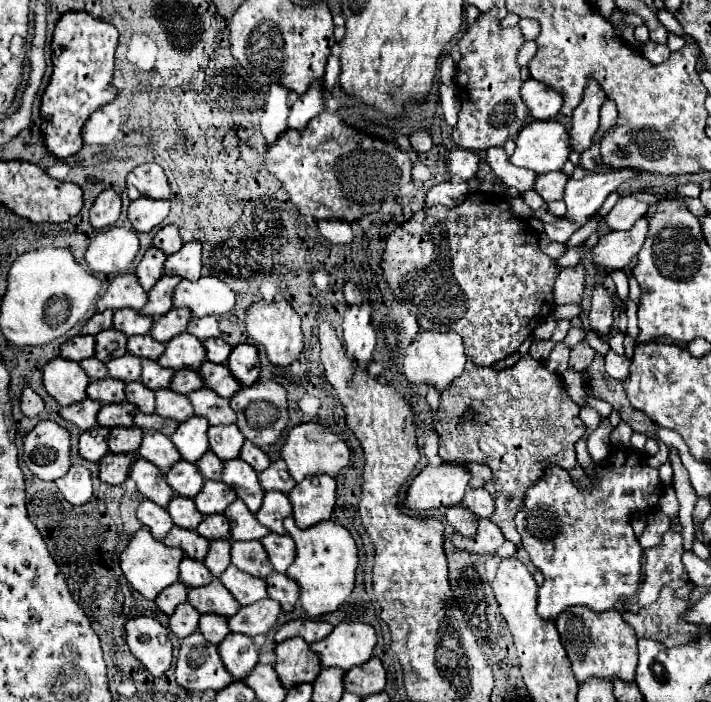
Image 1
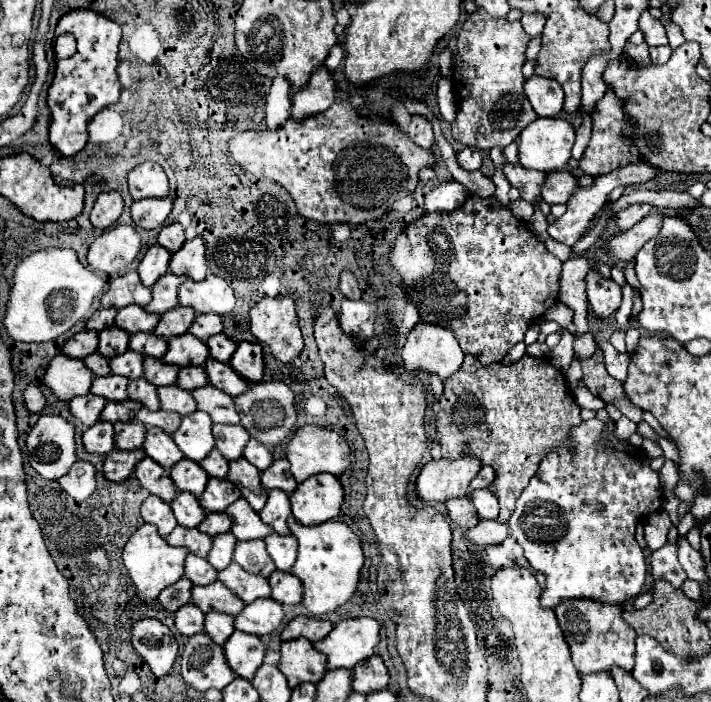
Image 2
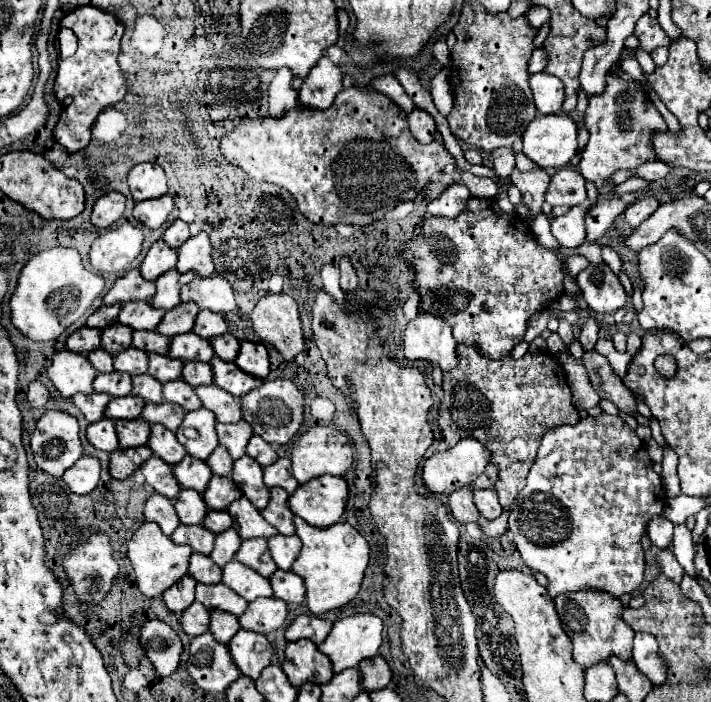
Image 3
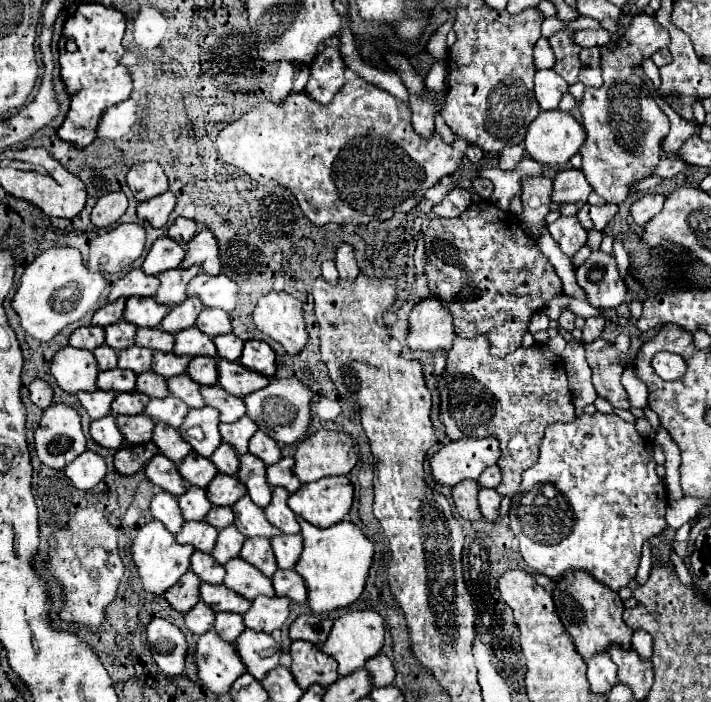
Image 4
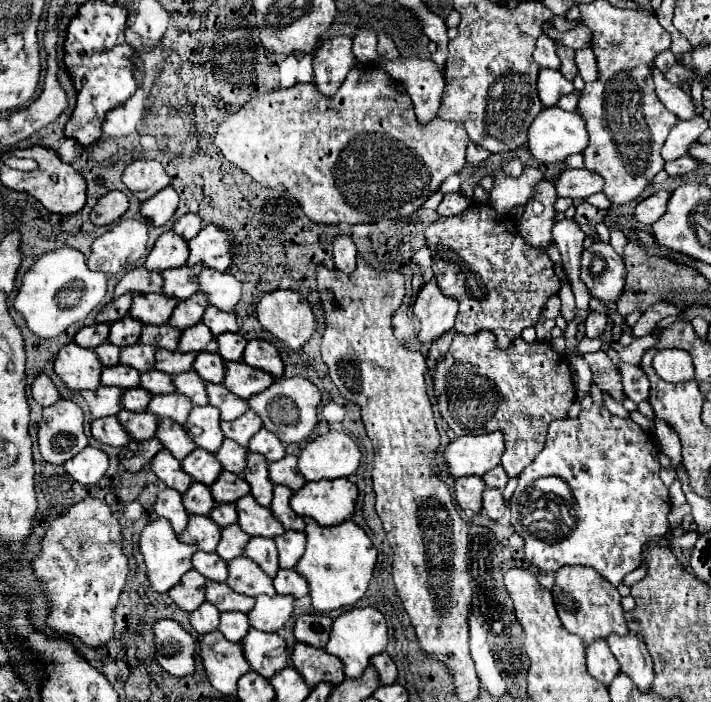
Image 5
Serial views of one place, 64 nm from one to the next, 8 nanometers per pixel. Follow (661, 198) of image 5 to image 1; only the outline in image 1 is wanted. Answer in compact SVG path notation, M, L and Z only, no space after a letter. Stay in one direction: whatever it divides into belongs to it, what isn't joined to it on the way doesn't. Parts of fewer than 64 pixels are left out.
M620 196L618 204L606 216L606 224L610 230L628 230L634 226L636 220L646 216L646 212L648 212L646 202L638 202L630 196L626 196L626 198Z

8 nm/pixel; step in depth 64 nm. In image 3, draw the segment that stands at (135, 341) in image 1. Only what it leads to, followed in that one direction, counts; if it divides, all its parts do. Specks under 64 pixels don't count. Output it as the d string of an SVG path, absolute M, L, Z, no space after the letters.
M136 330L136 332L132 334L132 344L134 344L134 348L146 350L146 352L168 354L170 338L158 334L156 330Z

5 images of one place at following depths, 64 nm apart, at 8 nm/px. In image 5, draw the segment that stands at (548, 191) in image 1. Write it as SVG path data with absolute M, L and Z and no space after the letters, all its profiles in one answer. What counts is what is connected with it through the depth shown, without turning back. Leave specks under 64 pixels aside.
M586 168L564 170L556 182L558 196L566 196L566 198L574 198L574 200L602 192L602 188L604 188L604 180L600 176L596 176L596 172L588 172Z

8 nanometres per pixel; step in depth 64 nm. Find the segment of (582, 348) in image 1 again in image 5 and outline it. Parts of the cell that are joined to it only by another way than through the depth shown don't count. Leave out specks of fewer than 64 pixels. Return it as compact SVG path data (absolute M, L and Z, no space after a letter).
M590 312L590 316L586 318L586 336L588 338L598 338L604 334L606 330L606 324L608 324L608 316L602 314L602 312Z

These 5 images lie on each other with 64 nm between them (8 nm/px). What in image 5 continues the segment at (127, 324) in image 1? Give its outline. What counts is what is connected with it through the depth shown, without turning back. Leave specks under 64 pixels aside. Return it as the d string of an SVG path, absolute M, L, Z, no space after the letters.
M148 292L148 296L132 296L130 316L142 320L144 324L164 324L178 300L174 296L164 296L162 292Z

